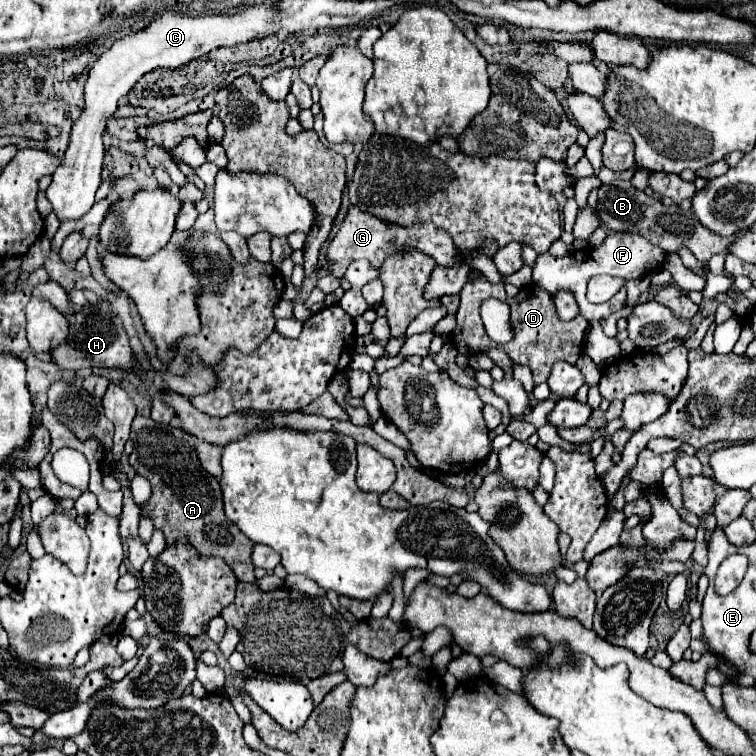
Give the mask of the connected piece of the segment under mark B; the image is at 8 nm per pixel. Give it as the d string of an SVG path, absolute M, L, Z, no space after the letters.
M612 182L612 184L602 184L598 188L598 206L596 212L600 220L612 230L612 232L634 232L650 240L652 244L664 248L666 252L678 252L680 248L690 248L692 254L700 262L708 262L714 254L730 254L730 246L744 236L748 230L738 230L736 234L730 236L720 236L706 226L700 226L700 220L692 212L684 212L680 206L664 206L652 196L646 196L644 192L636 190L630 182Z

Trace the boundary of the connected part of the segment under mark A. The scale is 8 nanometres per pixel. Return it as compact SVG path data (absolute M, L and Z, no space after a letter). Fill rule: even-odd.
M136 416L130 440L134 442L130 466L152 484L152 496L142 506L142 514L152 520L156 530L164 532L166 542L176 544L184 538L202 556L220 556L226 560L240 582L256 582L254 564L250 560L254 544L224 516L220 482L200 466L194 438L170 424L160 428L152 418Z

